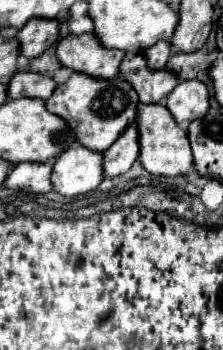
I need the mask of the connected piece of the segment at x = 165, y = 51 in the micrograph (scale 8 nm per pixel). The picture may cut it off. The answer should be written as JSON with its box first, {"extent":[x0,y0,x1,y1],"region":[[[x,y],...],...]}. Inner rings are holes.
{"extent":[145,42,171,70],"region":[[[157,42],[155,46],[151,46],[145,52],[145,58],[149,62],[149,68],[155,68],[155,70],[165,68],[169,56],[171,56],[171,44],[169,42]]]}

